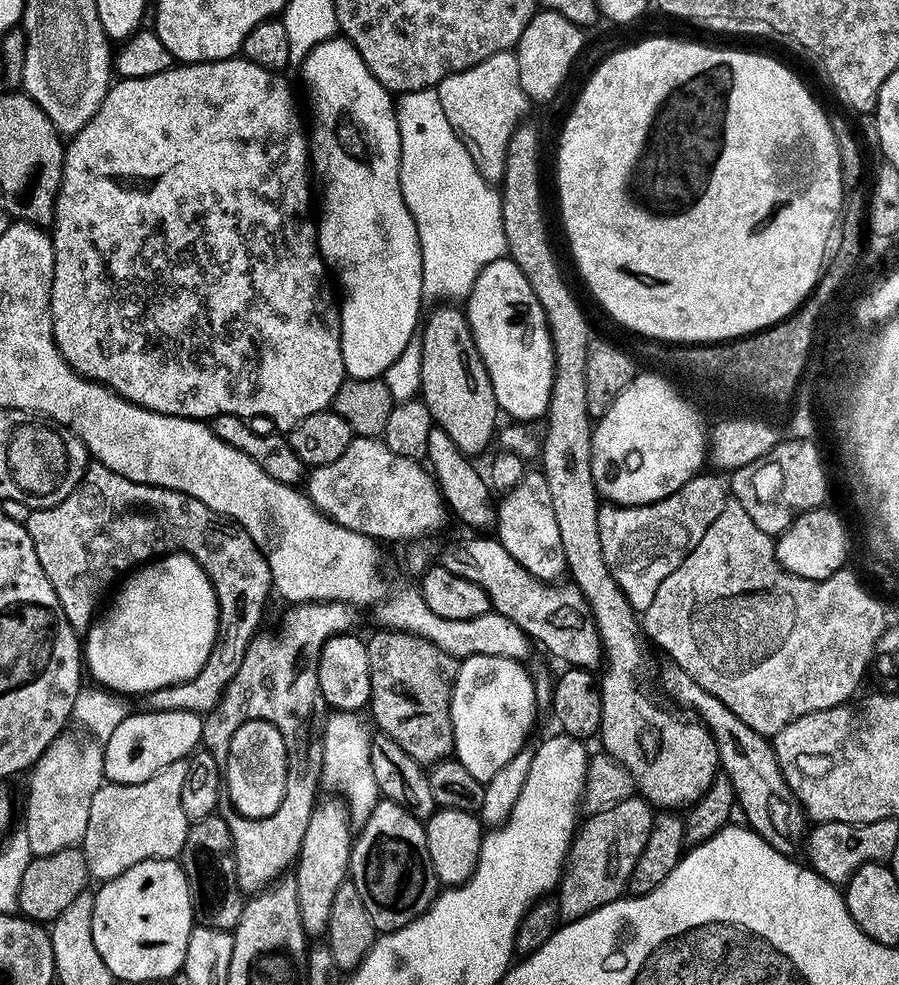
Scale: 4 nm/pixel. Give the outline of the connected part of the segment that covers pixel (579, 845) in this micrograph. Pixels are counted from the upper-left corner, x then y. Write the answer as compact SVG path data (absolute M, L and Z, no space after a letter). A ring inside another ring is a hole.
M634 794L629 800L618 802L618 806L610 806L610 810L593 812L587 817L589 820L579 825L572 838L572 847L568 850L566 871L562 880L566 885L572 884L572 913L573 917L585 916L588 912L606 906L612 900L619 900L625 895L628 879L632 877L634 866L646 846L652 833L654 809L647 800Z

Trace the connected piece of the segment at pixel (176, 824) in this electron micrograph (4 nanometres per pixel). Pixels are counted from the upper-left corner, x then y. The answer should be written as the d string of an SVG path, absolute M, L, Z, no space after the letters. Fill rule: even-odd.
M187 759L174 762L146 782L137 784L100 785L98 794L90 802L90 822L82 851L93 881L103 882L120 876L127 868L143 860L171 860L179 857L186 842L189 821L182 814L182 778L186 778Z

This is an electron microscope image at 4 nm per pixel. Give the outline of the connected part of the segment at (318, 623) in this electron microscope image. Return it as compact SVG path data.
M309 602L307 604L292 604L289 612L284 616L284 625L280 628L277 636L257 635L256 639L250 642L247 647L246 656L243 658L242 667L235 674L234 678L227 684L223 698L219 700L218 706L208 712L203 717L203 738L201 745L205 751L208 751L212 757L219 761L225 761L230 740L236 730L245 722L252 720L264 720L274 724L282 738L285 740L288 752L288 772L287 789L284 800L279 811L270 817L251 816L238 810L230 810L225 813L228 830L231 838L266 838L272 836L274 844L278 842L278 852L286 852L287 858L292 860L299 855L301 840L305 837L306 826L309 825L310 814L315 808L317 798L316 790L320 788L320 774L322 766L322 744L319 737L314 736L309 742L306 740L308 728L311 726L311 720L315 718L316 712L325 711L326 705L320 687L318 686L318 662L320 661L320 651L325 642L332 636L342 636L353 631L352 623L356 616L353 605L337 604L335 602Z

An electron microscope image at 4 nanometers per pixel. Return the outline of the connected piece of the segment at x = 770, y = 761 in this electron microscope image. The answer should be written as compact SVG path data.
M671 662L665 665L660 672L660 684L664 687L665 694L670 699L677 700L681 709L695 714L710 730L718 746L723 775L732 780L739 811L744 811L744 816L748 819L745 820L747 827L760 835L774 850L785 854L795 853L799 844L801 847L802 837L806 832L806 817L778 766L772 740L750 730L750 726L746 726L746 722L738 718L738 714L722 706L722 702L714 698L714 694L702 690L702 686L698 686L698 682L694 682L694 678L686 674L686 670Z

